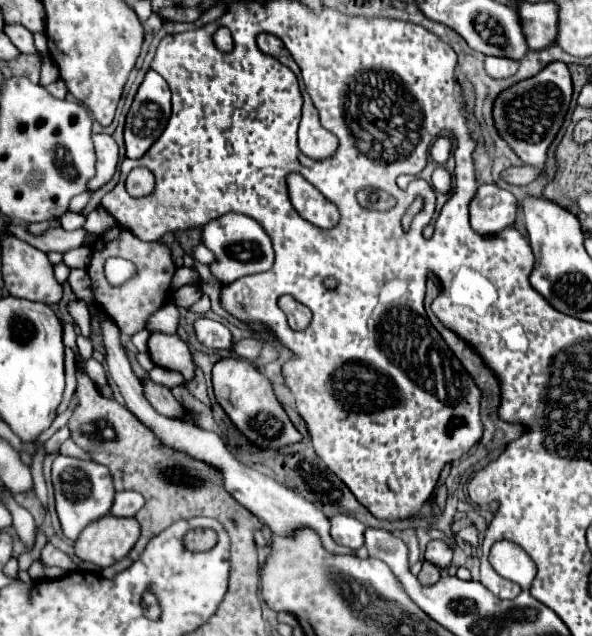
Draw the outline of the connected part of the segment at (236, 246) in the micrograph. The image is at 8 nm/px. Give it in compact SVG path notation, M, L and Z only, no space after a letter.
M232 212L212 220L210 224L204 224L200 232L202 232L202 244L208 246L216 256L216 260L210 264L210 274L222 284L226 282L230 284L236 278L242 278L248 274L266 272L274 264L274 250L268 234L262 230L262 226L258 226L256 220L248 216Z

